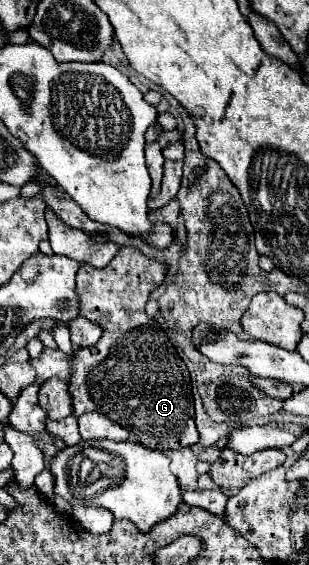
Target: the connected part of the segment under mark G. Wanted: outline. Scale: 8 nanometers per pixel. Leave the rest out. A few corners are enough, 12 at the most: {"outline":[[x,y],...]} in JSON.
{"outline":[[125,248],[77,272],[101,326],[71,356],[73,416],[153,450],[199,440],[191,378],[145,304],[167,264]]}

